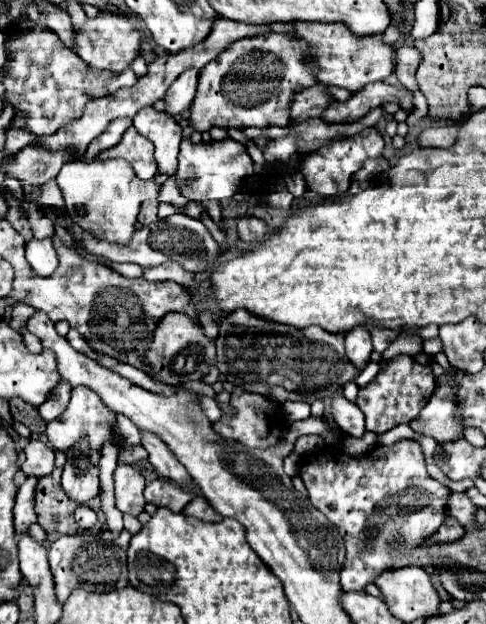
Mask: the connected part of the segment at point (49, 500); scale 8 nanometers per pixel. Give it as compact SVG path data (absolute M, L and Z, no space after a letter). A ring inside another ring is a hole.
M55 468L51 474L39 478L35 488L35 512L39 516L41 528L47 532L49 540L59 538L61 534L75 534L73 520L75 504L65 496L61 488L61 470ZM59 518L59 524L53 522Z

